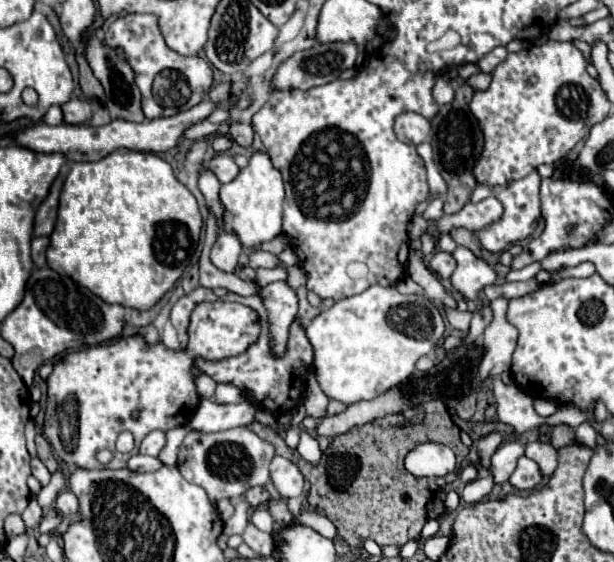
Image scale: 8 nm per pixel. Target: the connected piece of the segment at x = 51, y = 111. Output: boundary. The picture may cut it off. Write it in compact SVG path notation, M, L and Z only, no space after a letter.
M51 106L41 120L49 125L57 125L63 122L63 112L60 106Z

